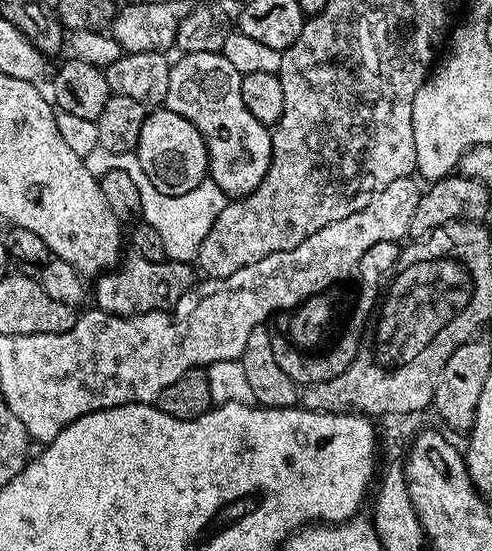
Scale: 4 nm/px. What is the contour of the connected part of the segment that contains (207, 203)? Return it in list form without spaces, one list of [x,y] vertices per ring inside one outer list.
[[[136,152],[112,154],[111,161],[116,168],[127,171],[127,175],[131,175],[131,183],[139,187],[139,195],[143,199],[144,224],[159,231],[159,236],[163,238],[163,247],[167,247],[168,260],[196,262],[199,247],[203,239],[207,239],[207,231],[211,231],[211,223],[219,219],[219,211],[223,211],[223,207],[227,204],[225,192],[212,179],[206,179],[199,183],[199,187],[187,191],[187,195],[178,197],[163,195],[157,190],[155,183],[147,179],[143,167],[139,167]]]

